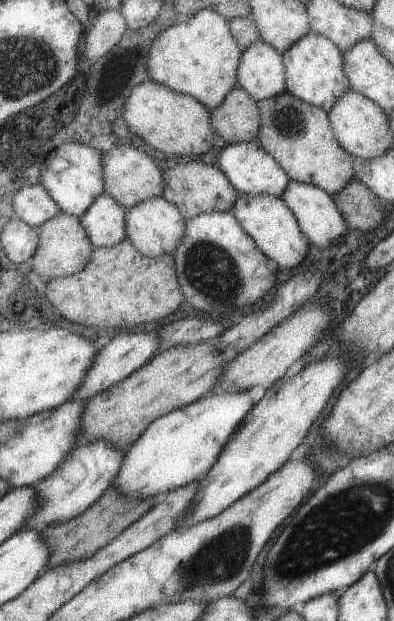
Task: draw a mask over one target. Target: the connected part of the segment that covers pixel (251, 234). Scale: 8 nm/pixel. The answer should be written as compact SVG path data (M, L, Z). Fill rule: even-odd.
M238 194L231 205L231 215L235 217L241 230L255 243L256 247L268 258L276 269L291 269L299 265L309 249L308 241L299 230L293 213L279 197L273 195Z

